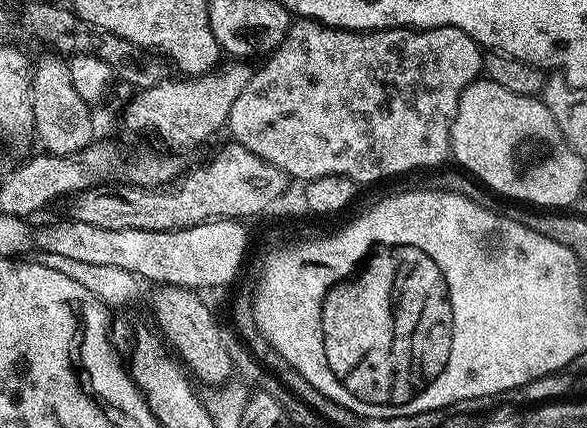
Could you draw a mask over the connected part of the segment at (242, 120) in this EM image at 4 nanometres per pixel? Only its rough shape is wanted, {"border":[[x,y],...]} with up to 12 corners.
{"border":[[298,20],[230,106],[287,179],[438,168],[451,26]]}

